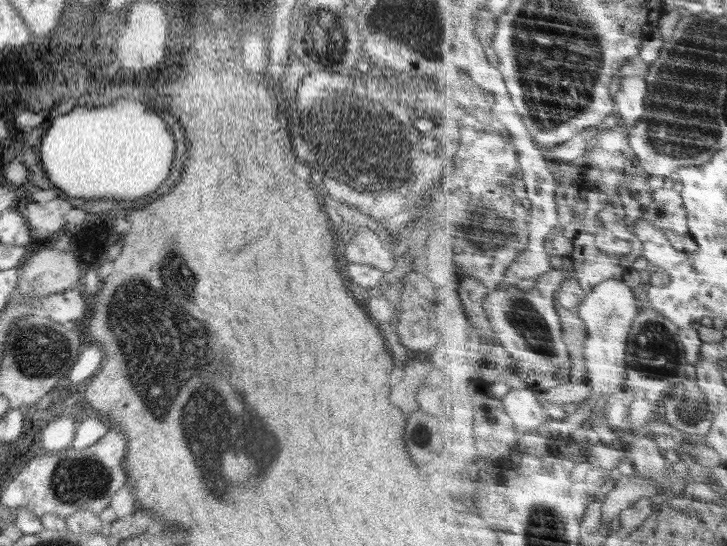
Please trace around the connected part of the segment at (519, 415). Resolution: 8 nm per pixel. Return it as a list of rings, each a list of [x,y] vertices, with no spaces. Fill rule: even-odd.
[[[511,389],[502,402],[506,405],[506,413],[514,420],[514,424],[518,424],[521,432],[524,432],[524,428],[528,432],[538,430],[542,424],[551,420],[546,416],[544,408],[538,404],[534,390]],[[526,424],[530,424],[530,426],[526,426]]]

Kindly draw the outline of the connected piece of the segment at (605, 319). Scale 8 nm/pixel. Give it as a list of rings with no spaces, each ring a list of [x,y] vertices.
[[[622,280],[602,281],[602,284],[595,286],[593,291],[587,294],[588,298],[580,306],[580,316],[584,316],[590,334],[590,338],[588,338],[588,373],[592,377],[592,398],[590,398],[590,404],[592,404],[600,396],[610,396],[610,394],[624,392],[624,386],[626,386],[626,380],[628,380],[628,376],[626,376],[628,375],[628,342],[631,340],[635,318],[639,315],[640,302],[634,294],[634,289]]]

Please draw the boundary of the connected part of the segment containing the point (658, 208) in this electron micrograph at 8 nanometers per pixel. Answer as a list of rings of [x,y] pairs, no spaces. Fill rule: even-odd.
[[[662,188],[662,190],[655,191],[655,196],[654,204],[646,205],[644,208],[646,212],[644,212],[643,218],[653,222],[664,232],[674,230],[682,238],[690,233],[689,210],[684,202],[684,194]]]

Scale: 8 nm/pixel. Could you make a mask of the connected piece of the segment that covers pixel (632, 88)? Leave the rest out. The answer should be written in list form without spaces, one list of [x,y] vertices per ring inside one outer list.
[[[626,78],[624,88],[616,98],[618,112],[626,118],[628,126],[640,124],[640,118],[646,114],[646,98],[648,98],[648,82],[644,78]]]

